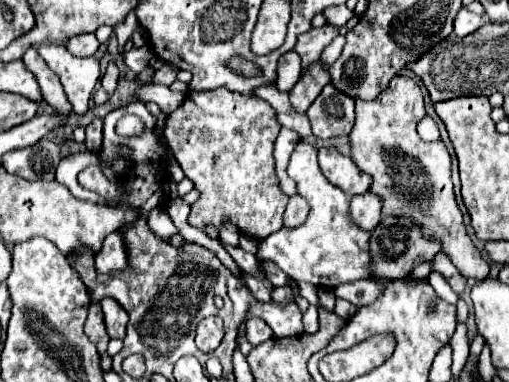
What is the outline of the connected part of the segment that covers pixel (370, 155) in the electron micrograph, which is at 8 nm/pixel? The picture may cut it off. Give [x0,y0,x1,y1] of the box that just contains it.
[350,77,490,279]

